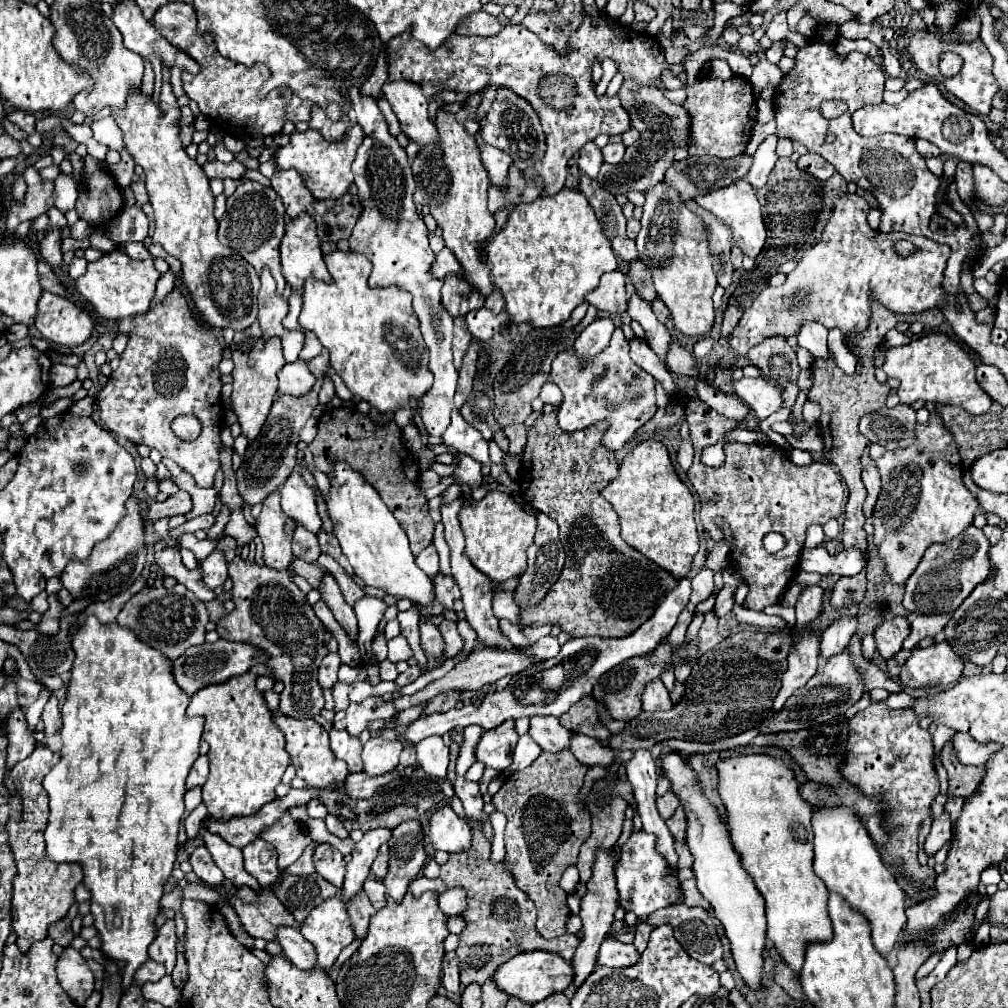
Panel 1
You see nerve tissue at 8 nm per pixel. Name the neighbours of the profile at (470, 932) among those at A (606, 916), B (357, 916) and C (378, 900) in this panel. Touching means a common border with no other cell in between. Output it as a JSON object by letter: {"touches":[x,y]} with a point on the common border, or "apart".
{"A":{"touches":[577,947]},"B":"apart","C":"apart"}

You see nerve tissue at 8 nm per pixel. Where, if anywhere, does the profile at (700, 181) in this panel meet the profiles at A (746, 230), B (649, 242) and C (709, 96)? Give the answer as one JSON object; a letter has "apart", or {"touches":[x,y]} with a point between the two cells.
{"A":{"touches":[719,188]},"B":{"touches":[674,189]},"C":{"touches":[716,156]}}

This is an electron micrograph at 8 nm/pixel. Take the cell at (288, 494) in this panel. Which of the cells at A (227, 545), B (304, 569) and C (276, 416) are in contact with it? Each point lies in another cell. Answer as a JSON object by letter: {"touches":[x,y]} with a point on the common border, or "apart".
{"A":"apart","B":"apart","C":{"touches":[288,477]}}

